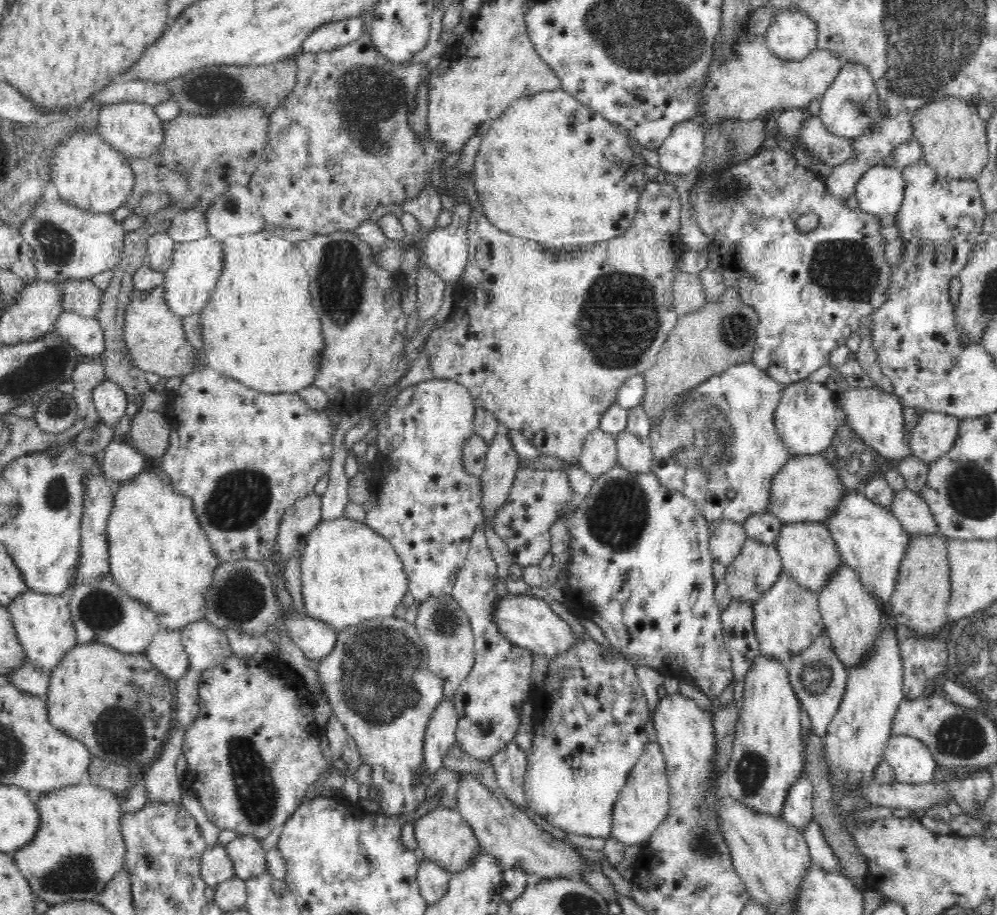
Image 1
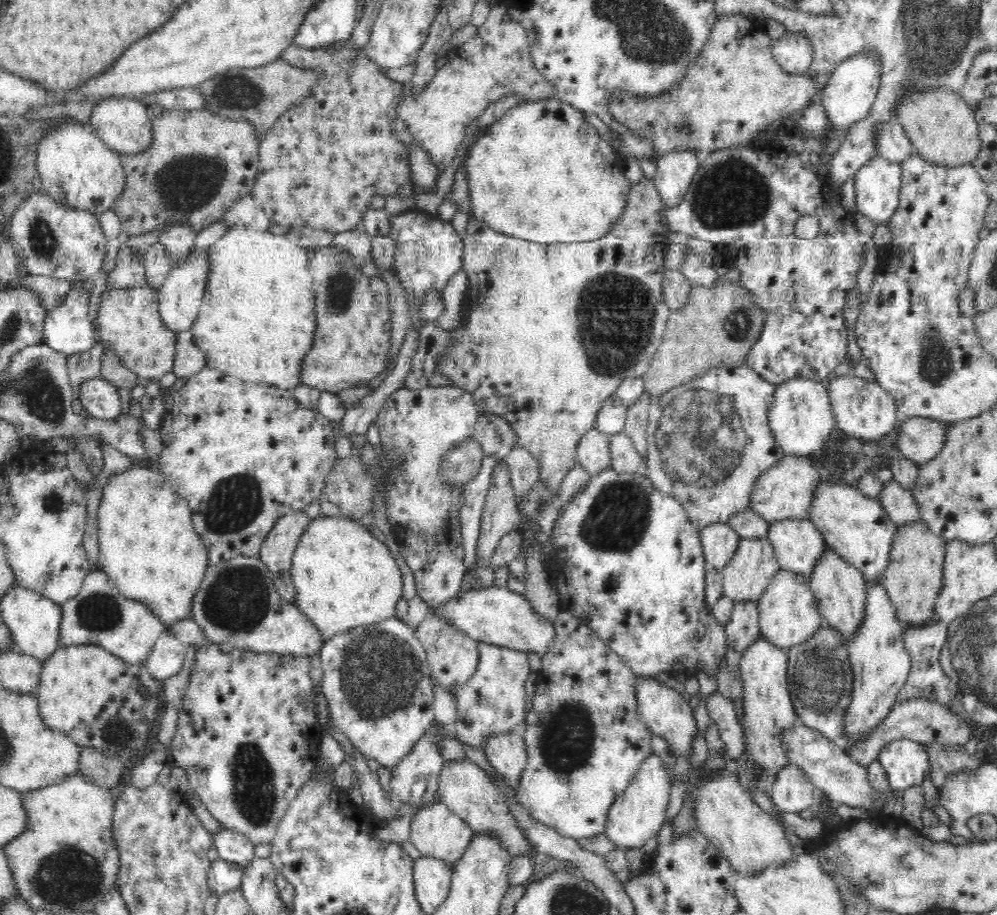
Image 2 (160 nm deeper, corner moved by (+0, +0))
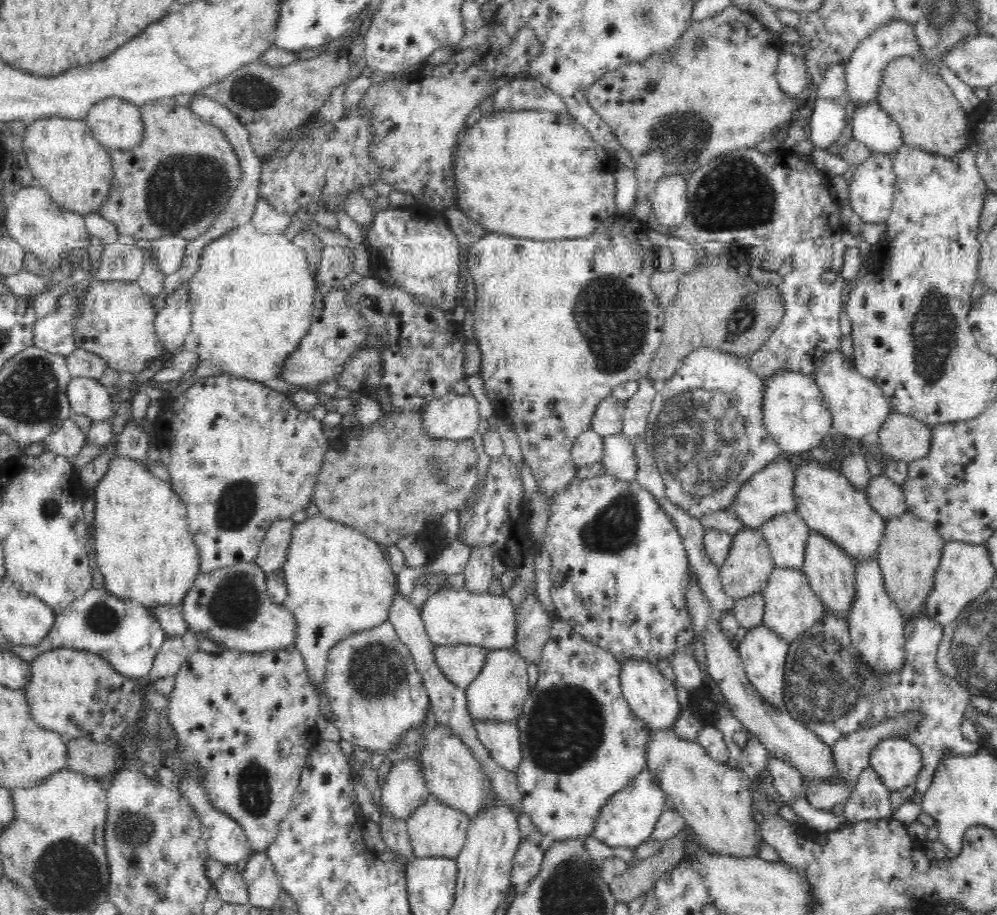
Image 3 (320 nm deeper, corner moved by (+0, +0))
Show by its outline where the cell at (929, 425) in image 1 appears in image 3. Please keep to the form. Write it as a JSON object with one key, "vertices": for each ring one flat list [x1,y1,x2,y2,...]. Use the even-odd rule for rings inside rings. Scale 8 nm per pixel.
{"vertices":[[890,413,878,433,878,450,890,459,911,463,925,457,933,427,910,415]]}

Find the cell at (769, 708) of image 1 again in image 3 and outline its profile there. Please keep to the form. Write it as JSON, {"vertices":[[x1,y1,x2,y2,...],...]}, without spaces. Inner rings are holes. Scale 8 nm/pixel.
{"vertices":[[764,626,749,630,744,640,736,648,742,659,744,670,750,684,759,692,765,702,773,708,780,709,786,704,785,700,785,662,790,643,774,634]]}

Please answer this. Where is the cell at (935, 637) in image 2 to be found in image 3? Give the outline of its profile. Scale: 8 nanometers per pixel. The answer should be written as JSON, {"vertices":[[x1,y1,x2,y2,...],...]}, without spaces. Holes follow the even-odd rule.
{"vertices":[[826,612,805,633,789,642,790,646,785,662,786,704,777,709,778,712,789,713,828,746,834,745,848,734,879,726,886,720,896,719,907,713,918,713,920,715,918,726,902,738,917,746,922,754,922,768,915,780,915,790,924,794,931,785,934,772,942,764,944,756,972,756,972,754,980,752,979,745,966,740,960,731,966,710,970,707,974,694,967,686,963,687,957,679,948,677,938,668,936,652,938,652,938,644,942,640,942,627,943,625,924,615,907,620,905,622,905,665,899,671,876,675,876,673,872,673,872,669,866,665,866,662,862,661,850,643,847,619,841,619,834,613]]}

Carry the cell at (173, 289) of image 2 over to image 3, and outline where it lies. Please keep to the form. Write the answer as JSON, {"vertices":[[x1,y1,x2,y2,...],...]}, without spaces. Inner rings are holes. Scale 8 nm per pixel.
{"vertices":[[186,282,178,290,174,290,170,296,166,296,166,306,162,306,162,310,158,310,155,316,156,334,162,340,164,349,168,349,168,351,182,348,185,336,191,331,191,309,188,307,189,302,188,282]]}

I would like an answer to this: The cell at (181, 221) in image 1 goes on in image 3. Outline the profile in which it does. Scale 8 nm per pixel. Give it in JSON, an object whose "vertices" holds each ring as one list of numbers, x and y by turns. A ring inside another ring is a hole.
{"vertices":[[165,236,151,242,152,252,150,257,158,263,164,275,176,272,182,266,189,242,180,236]]}

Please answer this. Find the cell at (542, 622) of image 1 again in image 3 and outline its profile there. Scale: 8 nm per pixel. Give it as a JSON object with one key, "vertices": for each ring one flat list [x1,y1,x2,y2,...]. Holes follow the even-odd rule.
{"vertices":[[444,588,432,593,419,611,428,638,435,646,470,644,483,646,488,650,513,648,516,608,505,594,492,595,488,591,472,593,465,588,460,590]]}

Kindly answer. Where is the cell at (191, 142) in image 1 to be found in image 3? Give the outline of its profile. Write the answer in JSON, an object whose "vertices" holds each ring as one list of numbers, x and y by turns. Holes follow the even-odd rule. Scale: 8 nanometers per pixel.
{"vertices":[[172,97,145,102,139,109,144,123,142,140,126,150,110,150,111,187,108,198,96,213,114,224,118,233,135,240,152,242,163,234,194,241,206,233,224,211,230,195,241,180,237,154,218,127,204,122,190,107,178,105]]}

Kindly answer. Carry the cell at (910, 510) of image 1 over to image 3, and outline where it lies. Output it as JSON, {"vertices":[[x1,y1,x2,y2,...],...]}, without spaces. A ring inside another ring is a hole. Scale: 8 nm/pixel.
{"vertices":[[883,474,872,477,864,491,870,506,886,519,908,512,906,497,900,485]]}

